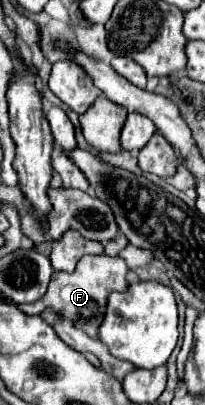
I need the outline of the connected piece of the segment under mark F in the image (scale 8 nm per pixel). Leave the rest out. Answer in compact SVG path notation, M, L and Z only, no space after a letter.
M84 256L72 274L68 272L54 272L52 280L48 284L48 292L44 294L44 300L38 300L34 304L22 304L20 310L26 314L40 314L46 306L54 308L60 316L70 318L78 328L84 328L92 338L96 338L96 328L100 326L104 312L106 312L106 302L110 292L124 292L128 290L128 266L120 256Z

